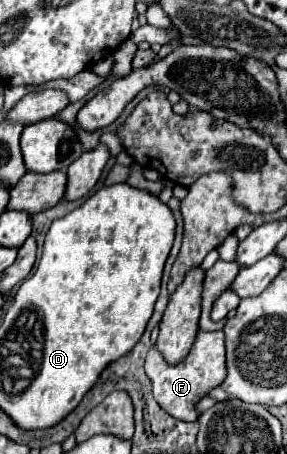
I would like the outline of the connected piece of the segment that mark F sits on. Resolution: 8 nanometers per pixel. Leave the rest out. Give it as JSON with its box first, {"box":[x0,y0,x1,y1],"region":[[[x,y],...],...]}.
{"box":[146,330,226,422],"region":[[[198,330],[198,336],[194,338],[192,350],[188,352],[188,356],[178,362],[178,364],[168,364],[164,360],[164,356],[156,350],[150,348],[148,356],[146,356],[146,374],[152,382],[154,388],[154,398],[160,404],[160,408],[164,408],[170,416],[184,420],[184,422],[194,422],[200,416],[200,410],[196,410],[196,404],[214,388],[218,388],[224,378],[226,378],[226,358],[224,358],[224,332],[216,330],[216,332],[204,332]]]}

